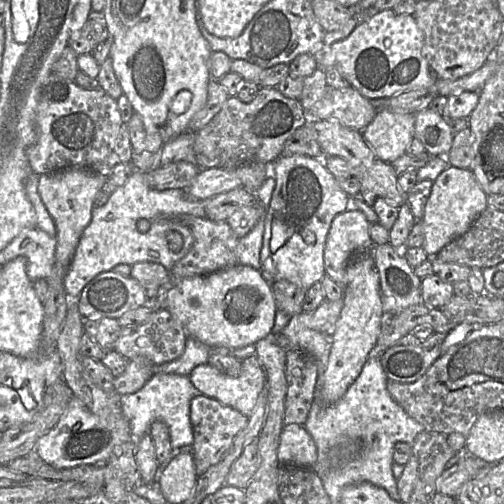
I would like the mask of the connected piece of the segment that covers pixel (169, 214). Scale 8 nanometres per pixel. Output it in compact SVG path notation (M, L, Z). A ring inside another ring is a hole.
M133 170L126 183L118 187L109 195L106 204L95 207L92 210L92 218L88 226L84 229L79 243L76 247L72 261L64 277L64 289L70 298L70 303L78 299L84 287L98 274L113 270L117 265L134 265L138 262L154 262L161 264L170 272L174 265L181 260L191 249L194 237L191 230L179 223L176 218L182 215L198 217L202 214L200 206L203 200L191 198L187 189L176 188L158 191L152 189L146 183L145 172ZM140 220L148 220L150 227L146 232L138 229Z

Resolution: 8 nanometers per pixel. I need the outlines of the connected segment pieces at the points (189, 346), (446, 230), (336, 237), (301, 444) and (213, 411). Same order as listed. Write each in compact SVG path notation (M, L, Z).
M188 336L184 352L177 359L160 366L153 366L153 373L178 374L188 376L190 372L201 364L208 363L212 348L201 343L194 337Z
M449 166L434 181L421 223L424 231L422 248L429 257L437 255L451 241L465 234L487 208L488 195L470 169Z
M347 210L335 216L327 234L324 248L325 275L344 286L346 265L359 248L373 247L370 223L360 210Z
M289 424L283 426L277 457L280 464L314 469L317 461L317 449L304 425Z
M197 395L191 400L190 421L193 429L191 452L196 473L200 476L210 466L216 464L230 448L234 437L247 425L248 417L214 398Z

